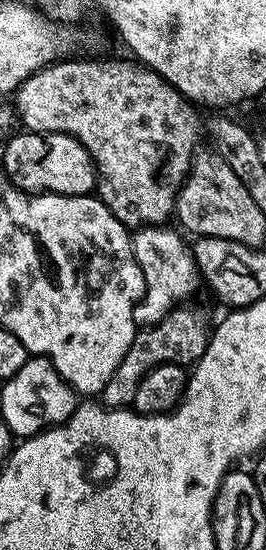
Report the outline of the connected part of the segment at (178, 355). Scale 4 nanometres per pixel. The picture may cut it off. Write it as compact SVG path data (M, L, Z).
M177 307L162 318L158 323L146 325L135 330L130 351L122 355L122 363L114 367L106 387L98 397L109 409L123 409L131 406L134 391L138 391L138 383L158 365L191 366L206 351L210 336L210 325L204 322L200 313L188 307Z

